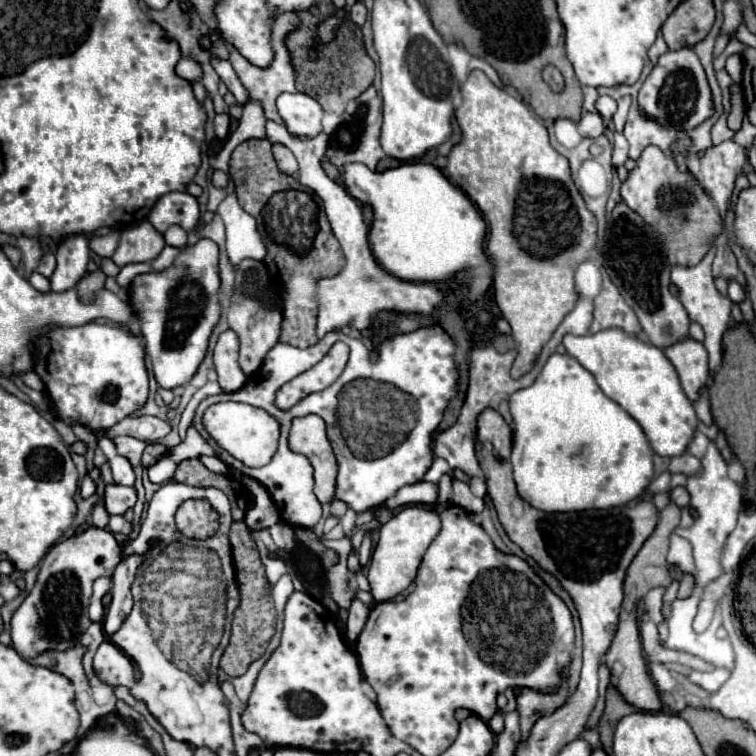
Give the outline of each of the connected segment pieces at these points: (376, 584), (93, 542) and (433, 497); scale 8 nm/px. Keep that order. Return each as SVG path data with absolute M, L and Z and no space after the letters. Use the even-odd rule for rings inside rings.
M404 507L398 515L394 515L388 523L380 527L380 539L374 549L372 561L368 565L368 581L372 587L374 601L390 601L392 597L400 595L414 579L416 571L422 563L422 557L434 537L440 531L440 519L434 511L418 509L418 507Z
M88 527L80 535L72 535L56 543L42 561L34 589L28 593L12 617L10 633L14 649L24 659L32 659L48 649L64 651L78 645L80 635L90 625L88 603L92 585L98 577L110 577L120 559L122 547L108 529Z
M418 481L418 483L406 485L386 501L388 507L398 507L406 503L432 503L432 505L438 503L438 483Z

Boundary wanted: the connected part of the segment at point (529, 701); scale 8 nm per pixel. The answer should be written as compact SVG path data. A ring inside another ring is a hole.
M522 687L518 693L518 713L520 713L520 729L522 729L522 741L530 737L530 727L534 725L534 719L538 715L550 715L554 707L562 707L566 703L566 695L552 691L552 693L542 693L534 691L530 687Z

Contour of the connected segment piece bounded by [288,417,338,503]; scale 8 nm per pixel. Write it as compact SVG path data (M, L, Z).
M322 417L294 419L290 431L290 449L304 453L314 465L314 493L320 503L330 503L336 491L338 461L326 437L326 423Z

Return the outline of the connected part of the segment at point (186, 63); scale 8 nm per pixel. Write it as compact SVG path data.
M182 57L176 65L176 75L190 83L196 83L202 79L202 65L192 57Z

